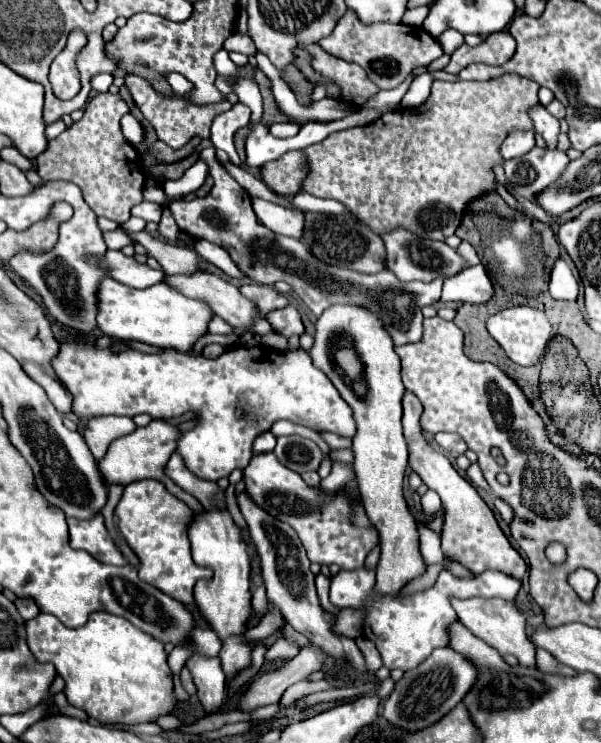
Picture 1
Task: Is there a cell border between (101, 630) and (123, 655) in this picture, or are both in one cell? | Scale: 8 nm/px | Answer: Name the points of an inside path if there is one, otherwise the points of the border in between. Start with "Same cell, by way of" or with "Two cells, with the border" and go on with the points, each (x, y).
Same cell, by way of (114, 641)

